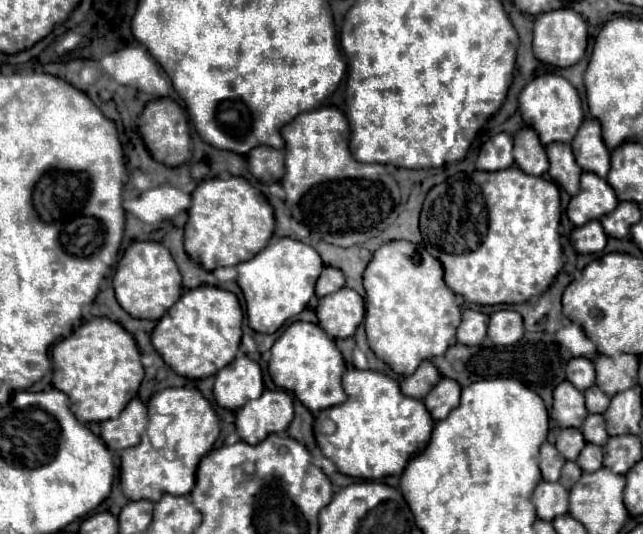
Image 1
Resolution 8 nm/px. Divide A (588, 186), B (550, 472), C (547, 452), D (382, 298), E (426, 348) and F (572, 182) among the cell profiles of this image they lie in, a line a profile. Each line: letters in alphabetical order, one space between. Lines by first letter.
A
B C
D E
F

